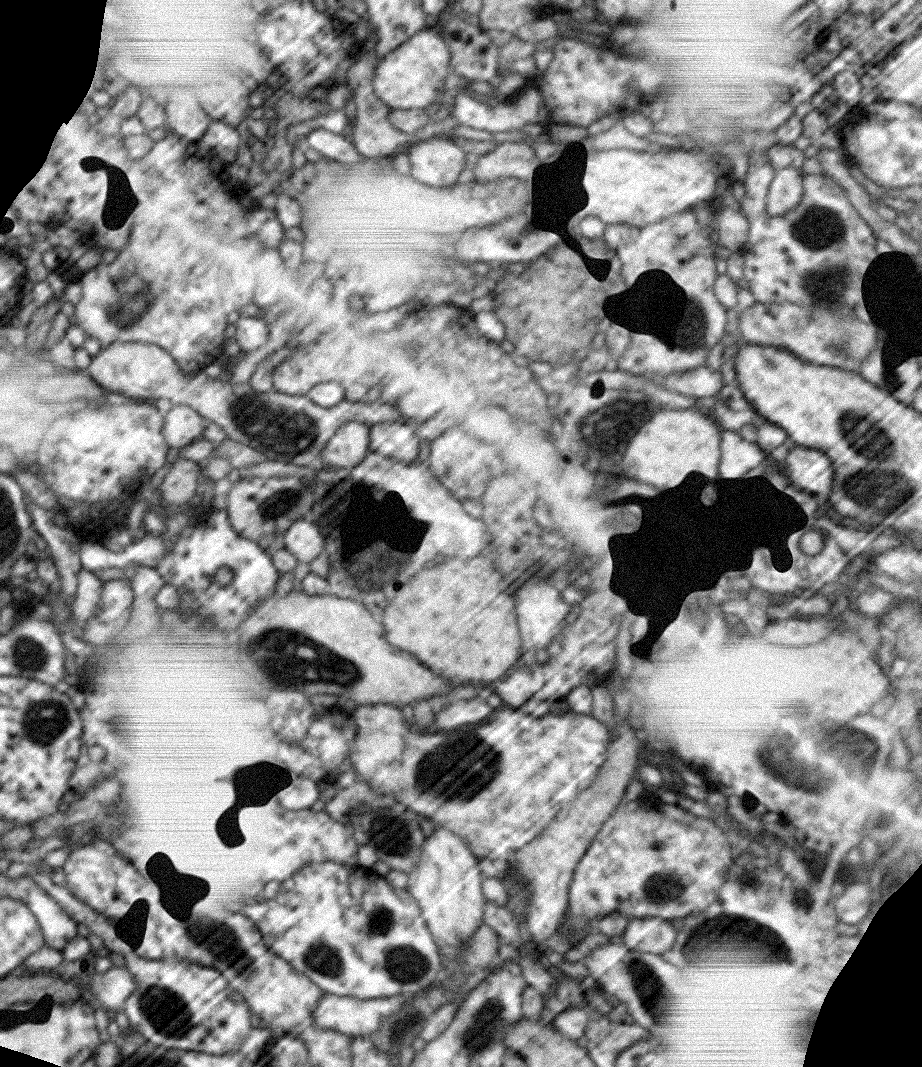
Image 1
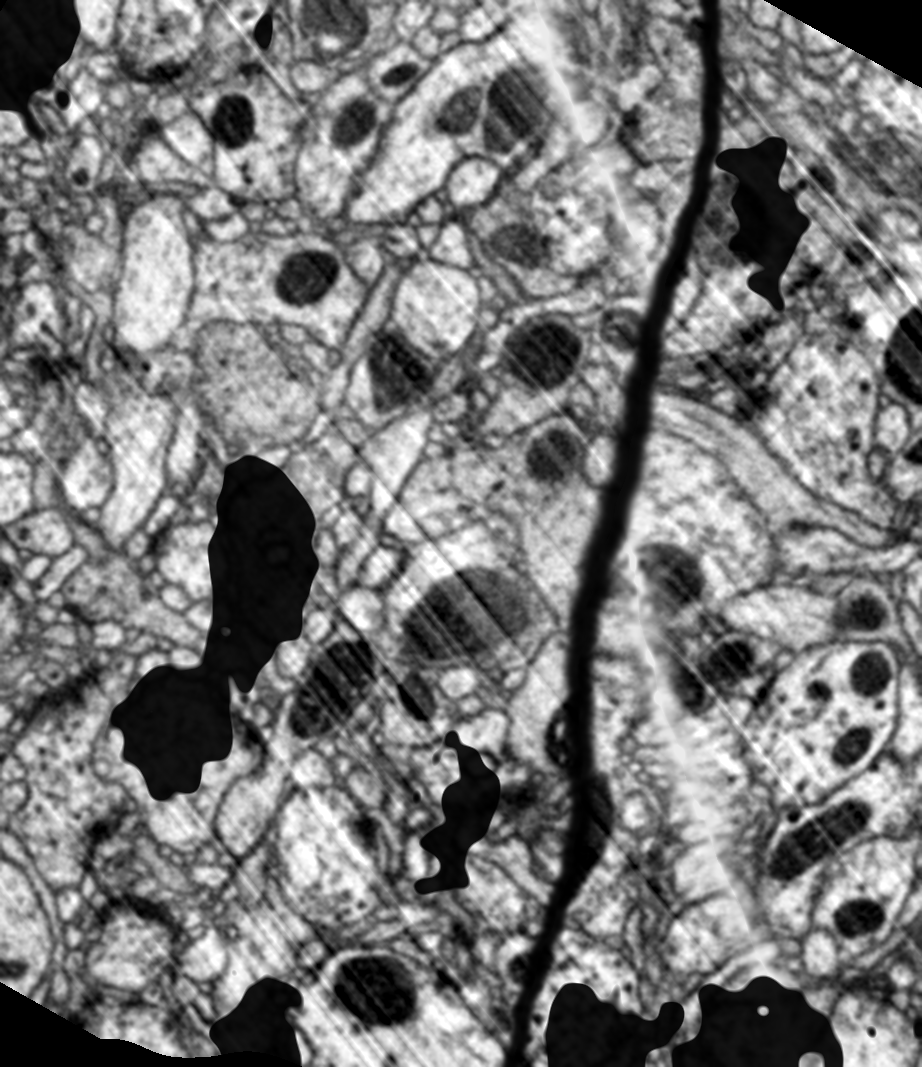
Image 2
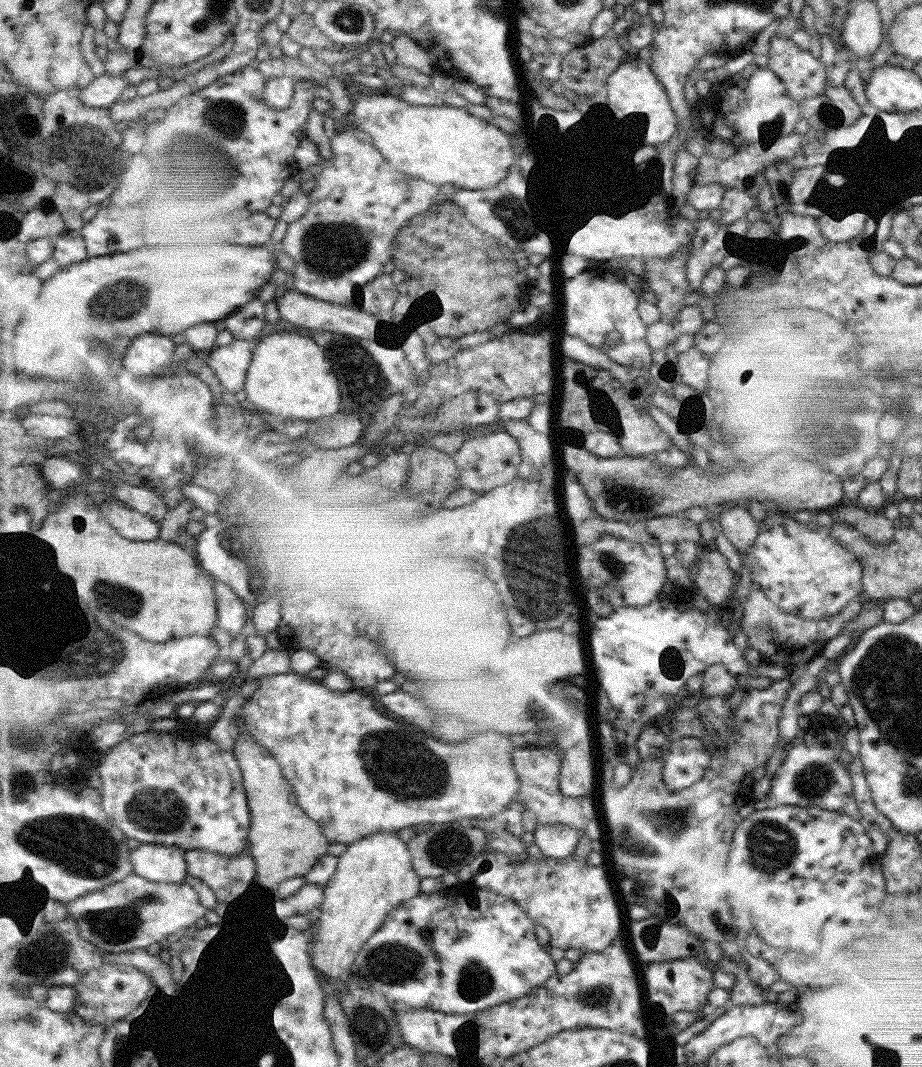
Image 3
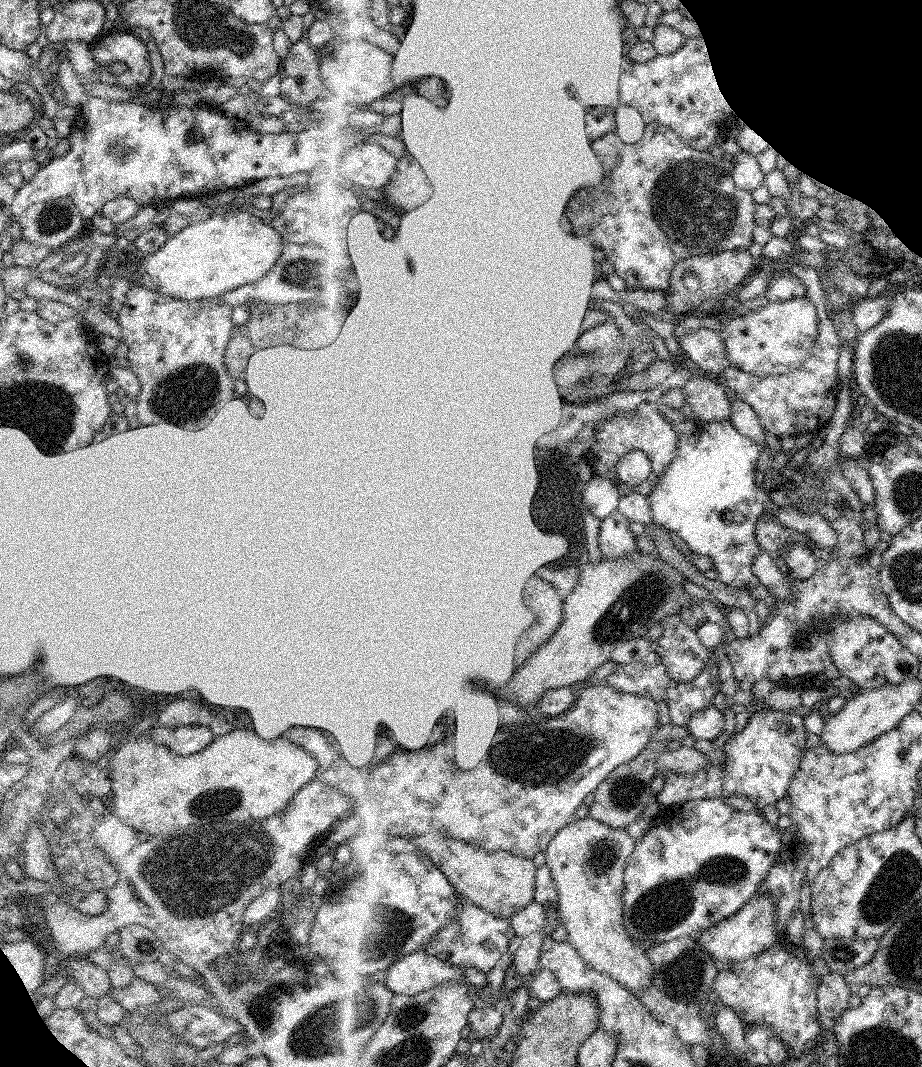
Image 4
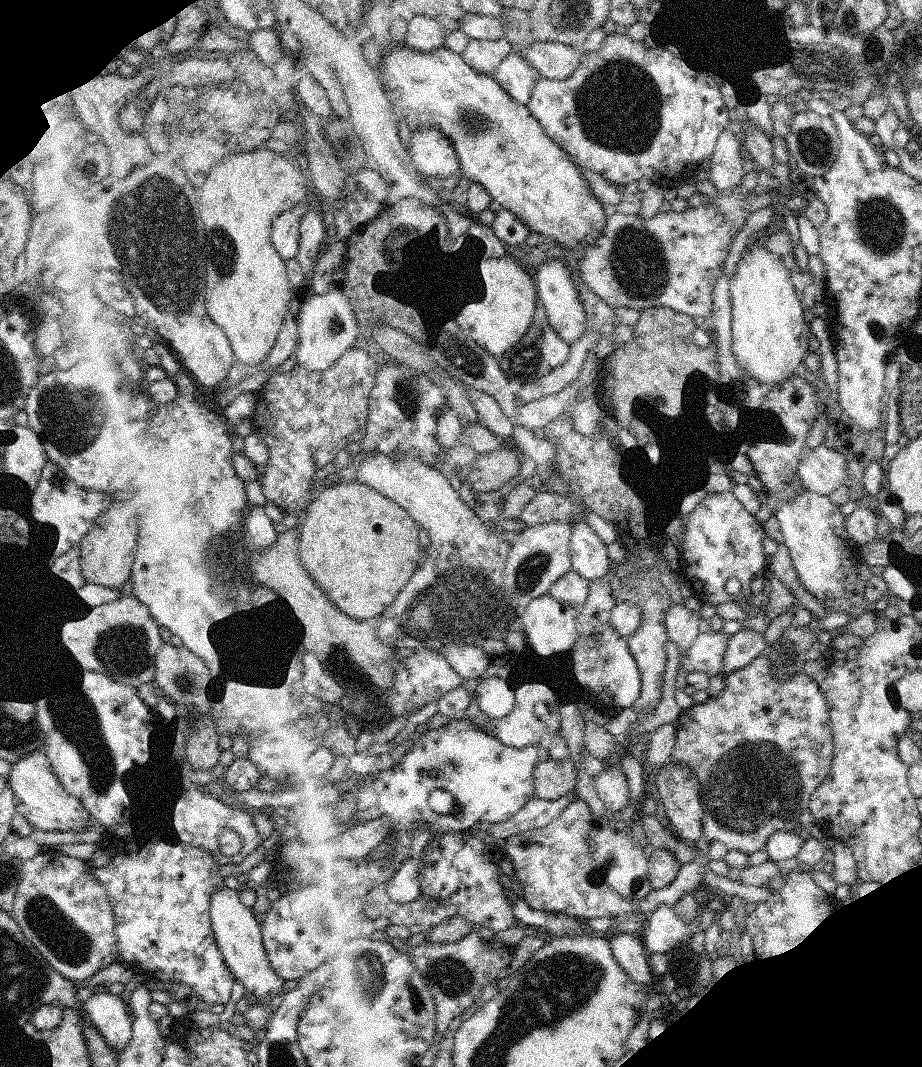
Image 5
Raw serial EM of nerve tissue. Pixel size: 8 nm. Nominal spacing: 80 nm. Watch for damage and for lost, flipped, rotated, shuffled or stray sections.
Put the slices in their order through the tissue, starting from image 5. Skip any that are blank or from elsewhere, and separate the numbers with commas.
5, 4, 3, 1, 2

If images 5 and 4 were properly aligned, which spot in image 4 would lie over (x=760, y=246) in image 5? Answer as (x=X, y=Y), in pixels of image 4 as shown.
(x=156, y=267)

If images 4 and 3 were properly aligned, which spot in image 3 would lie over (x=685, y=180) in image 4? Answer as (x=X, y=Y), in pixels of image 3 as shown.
(x=838, y=393)

